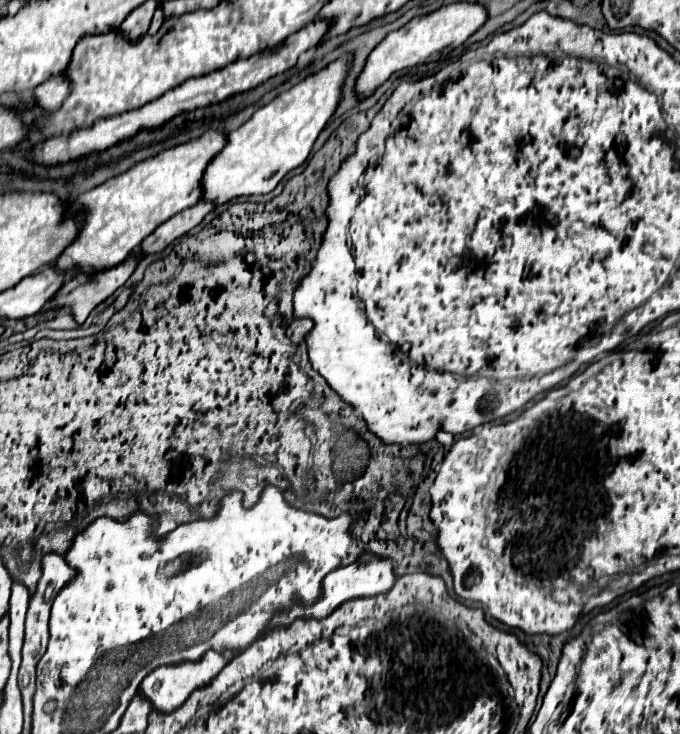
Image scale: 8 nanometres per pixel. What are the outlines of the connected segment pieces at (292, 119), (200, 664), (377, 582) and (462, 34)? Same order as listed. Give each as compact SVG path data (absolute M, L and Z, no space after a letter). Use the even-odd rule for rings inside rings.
M342 57L334 63L330 63L324 71L314 73L310 77L306 77L304 81L300 81L298 85L294 85L292 89L280 93L274 101L270 101L268 105L260 107L240 129L232 131L228 135L228 141L224 145L224 149L220 153L216 153L216 157L208 163L204 177L202 177L202 199L204 201L212 201L216 207L224 205L236 197L250 197L250 195L266 195L270 191L276 189L276 185L296 167L300 167L306 157L312 151L312 145L316 141L316 137L320 135L320 131L326 127L326 121L332 117L338 101L340 101L340 89L342 89L342 81L344 75L348 71L348 57Z
M208 651L208 653L204 653L198 661L182 661L182 663L176 663L176 665L162 665L162 667L154 669L154 671L142 681L140 691L150 699L150 703L152 703L154 709L164 711L164 713L174 711L176 707L180 707L180 705L188 699L188 695L190 695L194 689L208 685L208 683L224 669L224 665L230 663L232 657L236 657L236 655L238 655L238 651L222 651L222 653L218 653L218 651Z
M372 553L362 555L356 563L348 565L348 567L340 567L334 569L332 573L328 573L324 577L324 593L320 595L320 601L314 601L312 605L292 605L292 609L288 609L288 613L280 613L280 617L276 617L276 621L272 621L272 625L268 625L268 629L260 635L266 635L268 631L282 627L282 625L290 625L296 619L324 619L328 617L328 613L332 613L336 607L340 607L344 601L348 599L358 599L358 597L372 597L372 595L380 595L386 593L396 581L396 575L392 571L392 561L390 559L380 559Z
M452 3L446 7L440 7L438 11L424 15L424 17L416 17L410 23L406 23L402 29L392 31L390 35L384 37L384 41L380 41L374 51L368 55L362 73L356 79L356 97L360 101L368 99L374 95L374 91L386 81L390 79L392 73L402 71L402 69L410 69L414 65L420 63L432 63L438 61L440 57L448 55L452 49L460 47L474 31L478 31L484 23L486 23L488 15L484 5L480 3Z

